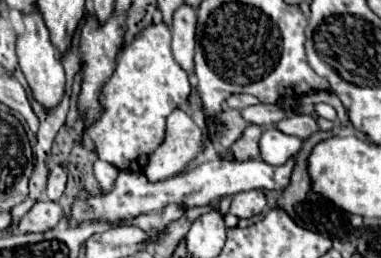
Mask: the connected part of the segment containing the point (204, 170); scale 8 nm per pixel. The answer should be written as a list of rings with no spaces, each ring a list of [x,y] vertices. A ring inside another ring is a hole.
[[[295,157],[289,159],[285,165],[273,167],[261,159],[251,161],[227,161],[227,159],[213,159],[205,161],[189,171],[177,173],[169,179],[151,183],[147,181],[145,173],[131,173],[131,171],[119,171],[117,181],[111,191],[101,191],[99,195],[93,195],[89,191],[81,191],[71,207],[69,223],[85,223],[85,221],[107,221],[107,223],[119,223],[135,219],[141,213],[159,211],[171,203],[181,205],[183,209],[191,207],[203,207],[211,201],[219,201],[221,197],[235,195],[241,191],[251,189],[285,189],[291,181],[291,173],[295,169]]]

